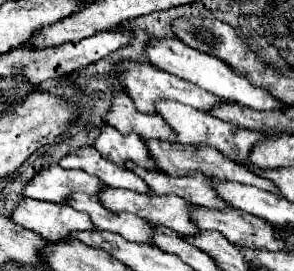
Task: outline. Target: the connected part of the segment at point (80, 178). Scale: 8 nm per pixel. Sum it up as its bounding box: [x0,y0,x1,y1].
[22,164,104,204]

